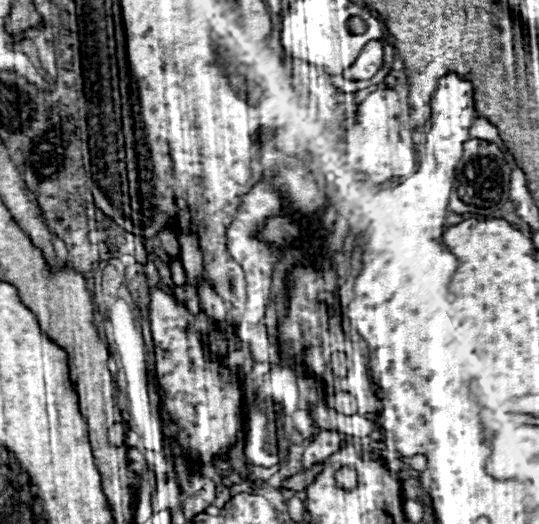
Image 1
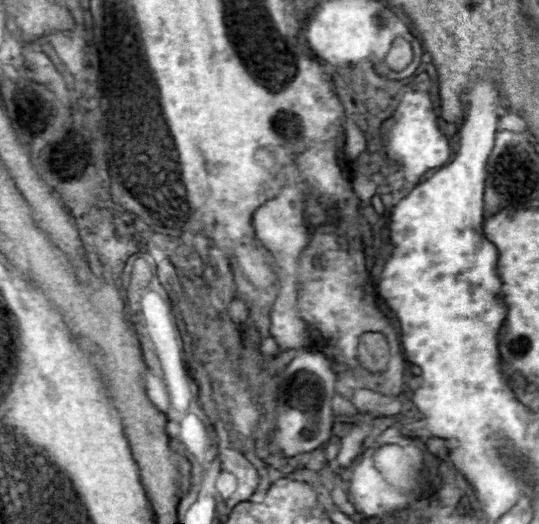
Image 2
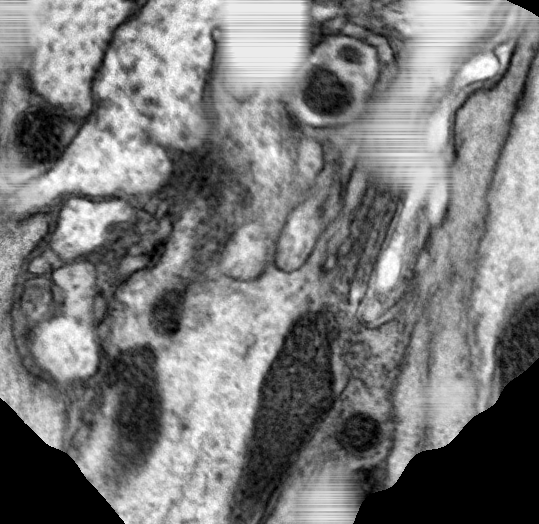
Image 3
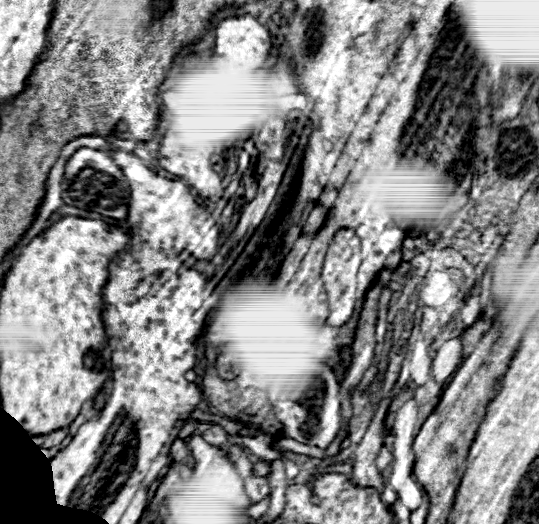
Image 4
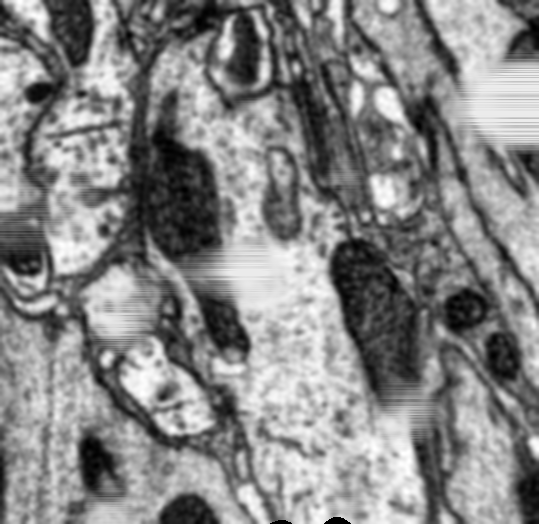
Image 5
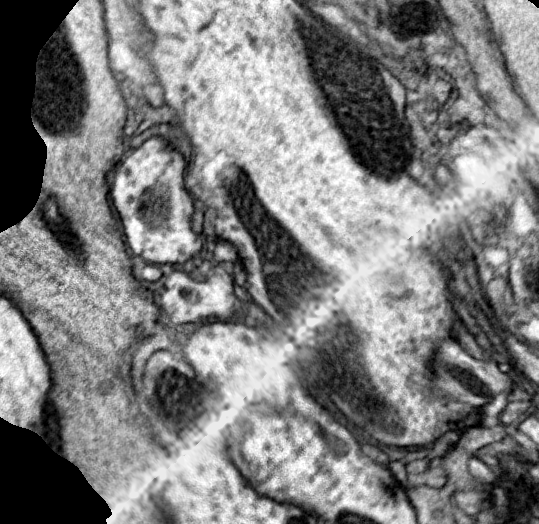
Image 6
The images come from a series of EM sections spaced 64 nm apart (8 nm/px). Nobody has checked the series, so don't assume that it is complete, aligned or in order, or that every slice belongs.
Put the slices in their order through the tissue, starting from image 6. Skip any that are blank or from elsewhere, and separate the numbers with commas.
6, 5, 4, 3, 2, 1

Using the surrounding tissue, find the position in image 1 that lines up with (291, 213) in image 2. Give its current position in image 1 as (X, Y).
(264, 229)

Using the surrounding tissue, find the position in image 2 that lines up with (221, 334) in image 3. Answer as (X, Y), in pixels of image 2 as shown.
(235, 154)

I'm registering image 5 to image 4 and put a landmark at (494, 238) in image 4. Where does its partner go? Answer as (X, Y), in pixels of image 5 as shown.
(441, 240)

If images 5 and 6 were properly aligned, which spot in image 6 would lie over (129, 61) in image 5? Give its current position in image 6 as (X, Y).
(380, 467)

